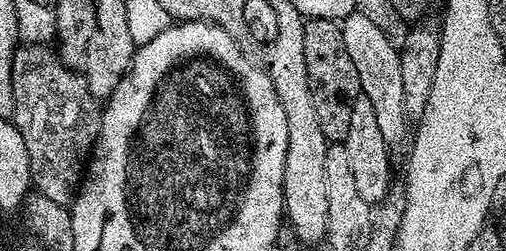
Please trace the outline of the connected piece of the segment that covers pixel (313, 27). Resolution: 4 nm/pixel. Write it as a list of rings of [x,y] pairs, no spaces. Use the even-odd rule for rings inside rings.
[[[320,17],[304,20],[303,42],[305,43],[305,71],[313,95],[313,107],[317,110],[317,123],[321,123],[321,135],[325,135],[328,142],[341,143],[345,135],[349,135],[349,122],[353,119],[353,103],[357,103],[357,99],[361,96],[357,67],[353,67],[353,59],[349,59],[349,51],[345,48],[343,26],[338,21]]]

